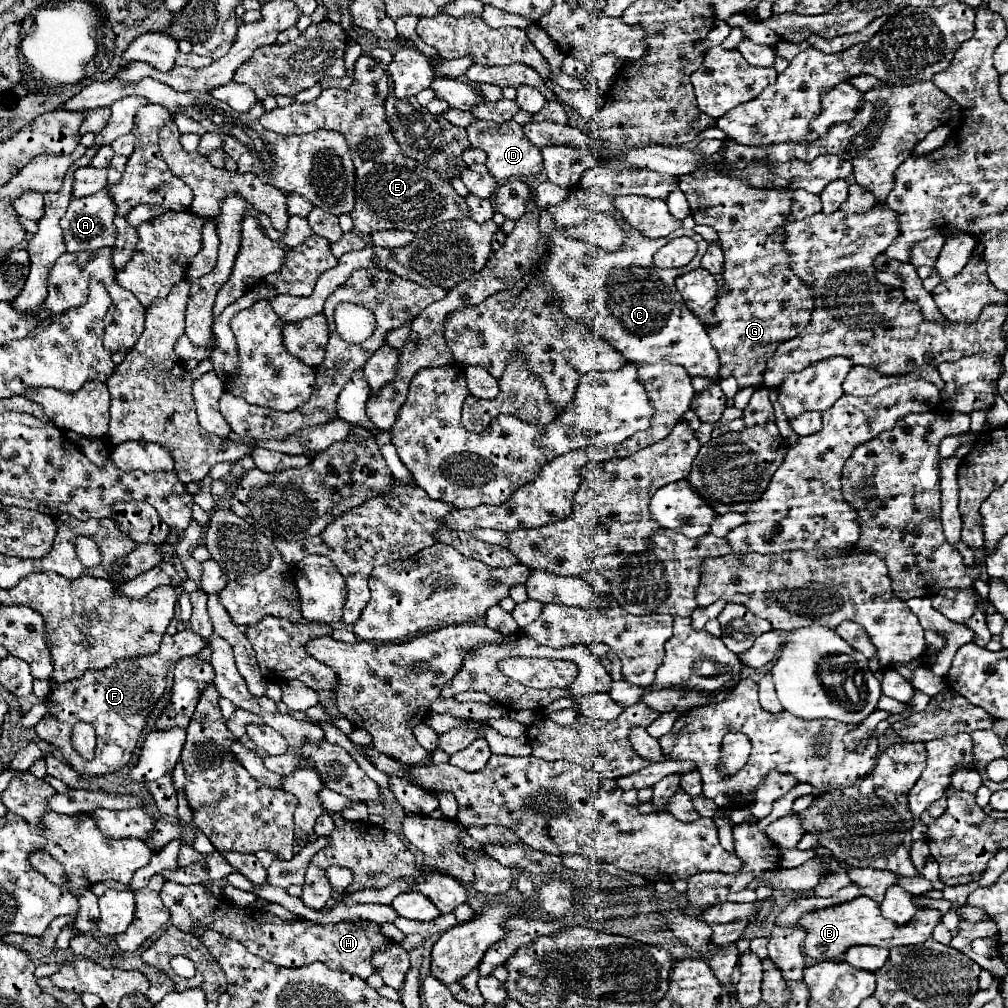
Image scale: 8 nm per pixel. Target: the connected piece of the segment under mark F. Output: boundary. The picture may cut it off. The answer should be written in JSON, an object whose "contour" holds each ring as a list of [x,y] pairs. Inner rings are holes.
{"contour":[[[182,630],[174,636],[166,634],[160,650],[154,654],[146,654],[142,658],[126,658],[126,662],[114,662],[114,666],[106,666],[106,670],[86,670],[82,678],[58,684],[50,696],[50,710],[34,726],[38,738],[60,750],[64,760],[72,766],[72,770],[76,770],[80,778],[118,772],[122,766],[130,764],[134,748],[138,746],[138,740],[146,728],[148,716],[156,700],[166,690],[166,674],[170,670],[170,664],[178,662],[180,658],[198,654],[198,650],[202,650],[204,646],[204,640],[192,630]],[[78,722],[88,722],[96,730],[98,744],[96,758],[92,762],[82,760],[70,744],[72,726]]]}

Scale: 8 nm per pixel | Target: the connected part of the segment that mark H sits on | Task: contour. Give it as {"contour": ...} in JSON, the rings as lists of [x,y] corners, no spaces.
{"contour":[[[166,882],[160,890],[160,898],[164,906],[170,910],[172,924],[182,930],[190,932],[194,922],[202,922],[210,930],[220,932],[226,938],[238,940],[248,948],[248,952],[260,956],[266,962],[296,968],[312,962],[322,962],[332,970],[342,970],[360,976],[366,980],[372,972],[372,954],[378,950],[386,950],[390,940],[380,932],[380,926],[370,920],[354,920],[354,922],[338,922],[338,924],[326,924],[316,926],[308,920],[296,920],[286,922],[278,916],[258,908],[248,906],[240,908],[232,900],[218,900],[214,898],[202,884],[200,886],[184,886],[178,882]]]}

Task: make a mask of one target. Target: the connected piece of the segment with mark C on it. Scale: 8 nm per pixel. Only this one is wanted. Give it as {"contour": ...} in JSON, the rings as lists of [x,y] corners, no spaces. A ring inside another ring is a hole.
{"contour":[[[574,186],[574,188],[570,188],[570,198],[566,198],[566,202],[560,202],[558,206],[548,206],[546,210],[550,212],[550,216],[554,220],[554,230],[550,232],[550,252],[548,252],[546,272],[544,272],[544,288],[546,288],[548,296],[550,296],[550,300],[560,300],[560,310],[570,320],[586,324],[596,336],[602,336],[602,340],[610,342],[610,346],[614,350],[622,352],[626,362],[638,362],[638,364],[672,362],[672,364],[684,366],[690,376],[704,376],[710,382],[720,380],[720,376],[718,376],[720,360],[718,360],[716,350],[710,344],[706,326],[686,308],[686,302],[682,300],[682,296],[680,296],[680,292],[676,290],[676,284],[674,284],[678,276],[686,274],[688,270],[700,268],[700,260],[702,260],[702,256],[704,256],[704,252],[708,248],[708,242],[700,234],[696,234],[694,230],[688,232],[684,228],[678,228],[676,232],[672,232],[666,238],[650,240],[644,234],[640,234],[638,230],[634,230],[612,204],[612,196],[608,196],[604,190],[598,190],[598,188]],[[604,214],[606,216],[616,216],[618,224],[622,220],[622,228],[626,230],[626,242],[624,242],[622,250],[618,250],[618,252],[604,252],[598,246],[592,246],[592,244],[580,242],[580,240],[572,240],[572,238],[566,238],[566,234],[562,234],[568,226],[577,226],[580,222],[588,220],[598,220]],[[676,236],[690,236],[692,240],[698,242],[696,258],[684,268],[672,268],[672,270],[656,268],[652,264],[652,256],[656,254],[658,248],[668,244]]]}

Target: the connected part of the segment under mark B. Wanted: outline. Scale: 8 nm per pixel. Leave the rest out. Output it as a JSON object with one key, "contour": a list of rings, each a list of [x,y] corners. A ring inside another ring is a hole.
{"contour":[[[854,898],[844,904],[820,908],[814,912],[806,912],[800,916],[798,924],[806,930],[806,940],[804,940],[804,954],[814,958],[814,960],[836,960],[846,952],[846,948],[860,946],[860,944],[872,944],[872,946],[884,946],[884,948],[894,948],[894,946],[904,946],[904,944],[922,944],[928,940],[932,934],[934,926],[940,920],[938,910],[918,910],[916,916],[906,924],[906,926],[896,926],[894,922],[886,920],[880,914],[880,906],[866,898]]]}

